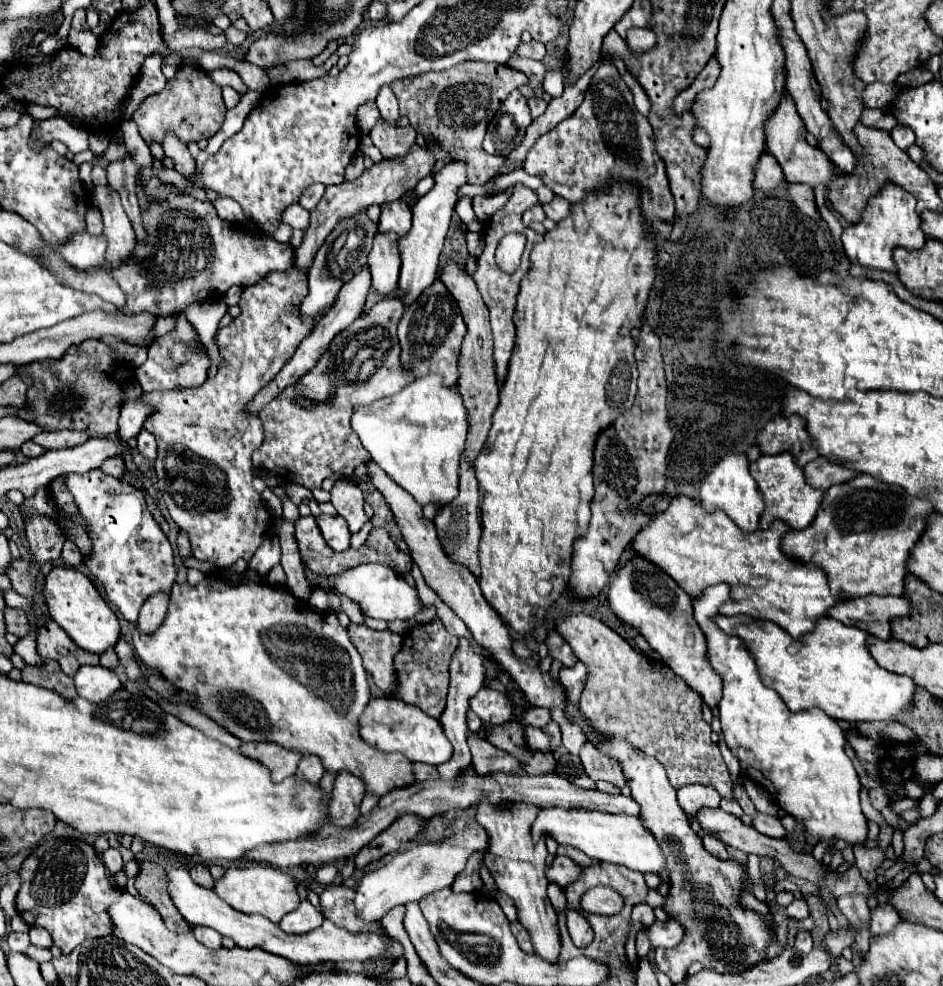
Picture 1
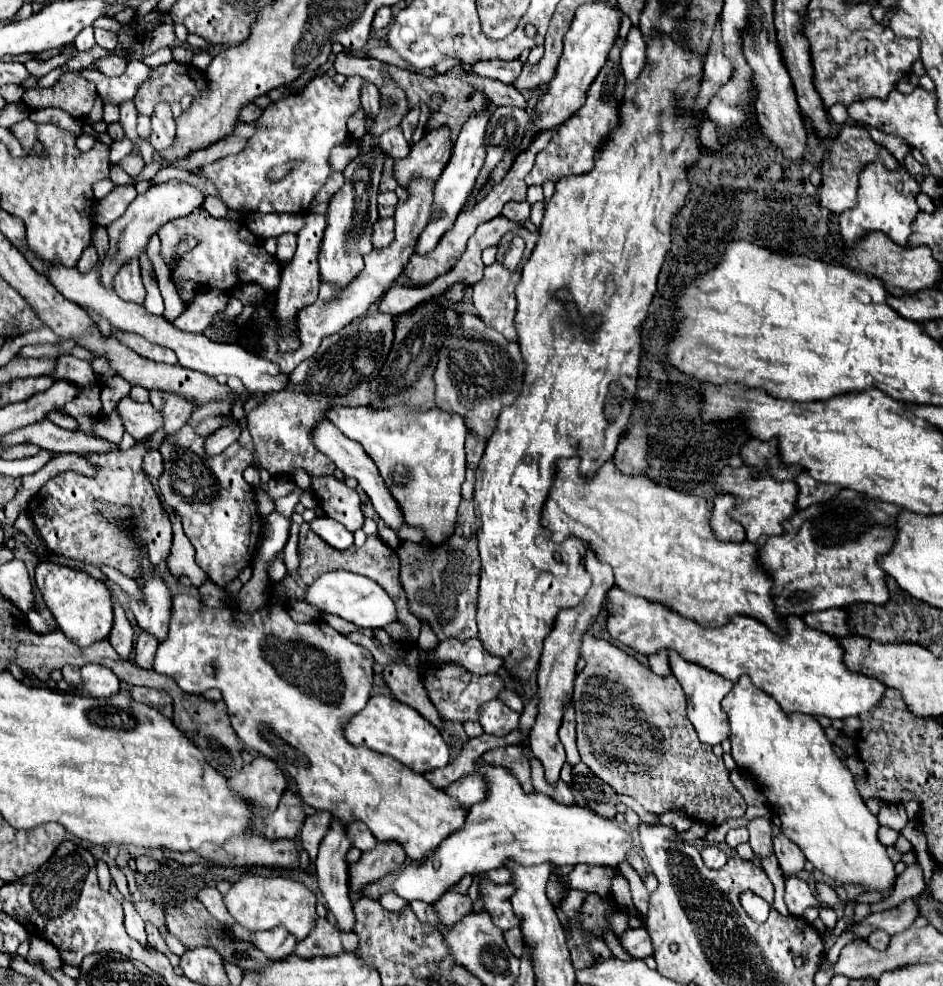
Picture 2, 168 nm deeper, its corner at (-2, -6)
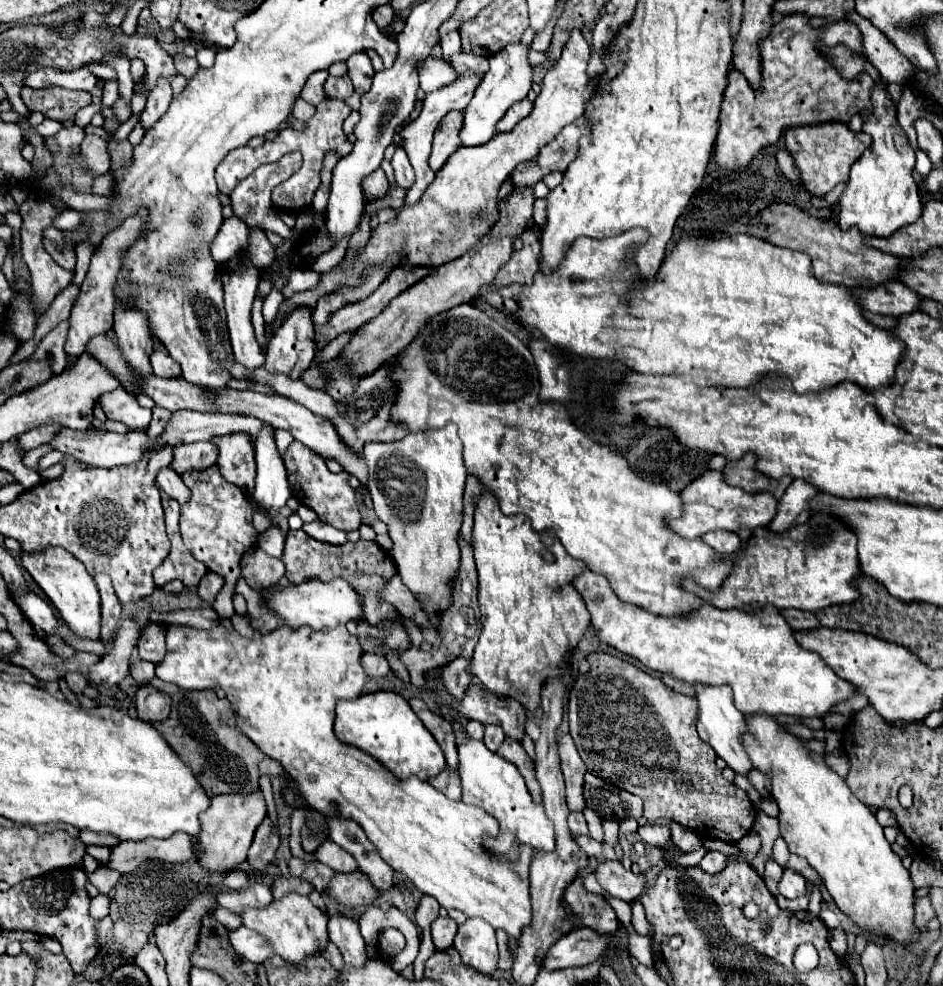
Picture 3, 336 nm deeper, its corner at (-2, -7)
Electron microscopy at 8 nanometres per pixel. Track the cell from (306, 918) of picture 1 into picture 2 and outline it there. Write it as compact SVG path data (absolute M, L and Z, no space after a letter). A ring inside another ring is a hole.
M272 928L266 932L254 932L254 942L258 950L264 952L268 960L280 960L282 956L292 954L296 940L284 928Z

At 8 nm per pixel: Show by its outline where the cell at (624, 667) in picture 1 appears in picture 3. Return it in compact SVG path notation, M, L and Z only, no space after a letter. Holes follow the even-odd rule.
M590 653L586 659L590 663L590 671L576 679L568 699L570 735L578 745L578 753L584 759L586 769L640 797L644 803L644 817L648 821L666 817L692 829L702 839L716 837L728 843L738 843L746 833L750 833L756 821L756 809L742 789L722 777L722 771L716 767L714 749L698 737L696 699L668 689L662 679L644 673L620 657Z

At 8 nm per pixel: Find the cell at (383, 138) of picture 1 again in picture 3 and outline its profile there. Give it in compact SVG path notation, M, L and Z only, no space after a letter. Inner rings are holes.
M354 53L352 57L348 57L346 65L348 65L348 77L354 83L354 91L358 95L364 95L374 79L374 69L372 69L370 57L366 53Z

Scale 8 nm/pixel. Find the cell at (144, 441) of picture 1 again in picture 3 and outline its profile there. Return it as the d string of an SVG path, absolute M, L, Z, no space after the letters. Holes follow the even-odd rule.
M164 467L158 471L156 475L156 481L158 481L158 487L172 499L176 499L178 503L184 503L188 501L188 489L186 485L180 481L178 473L172 469L172 467Z

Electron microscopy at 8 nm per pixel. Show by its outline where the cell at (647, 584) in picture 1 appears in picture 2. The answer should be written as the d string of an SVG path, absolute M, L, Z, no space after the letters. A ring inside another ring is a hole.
M668 652L668 658L670 658L672 674L682 684L682 688L688 696L688 718L690 718L692 726L696 728L700 742L710 744L710 746L722 744L726 738L730 738L730 724L726 722L726 712L722 710L722 698L732 690L734 684L698 664L686 662L684 658L678 656L678 652Z

